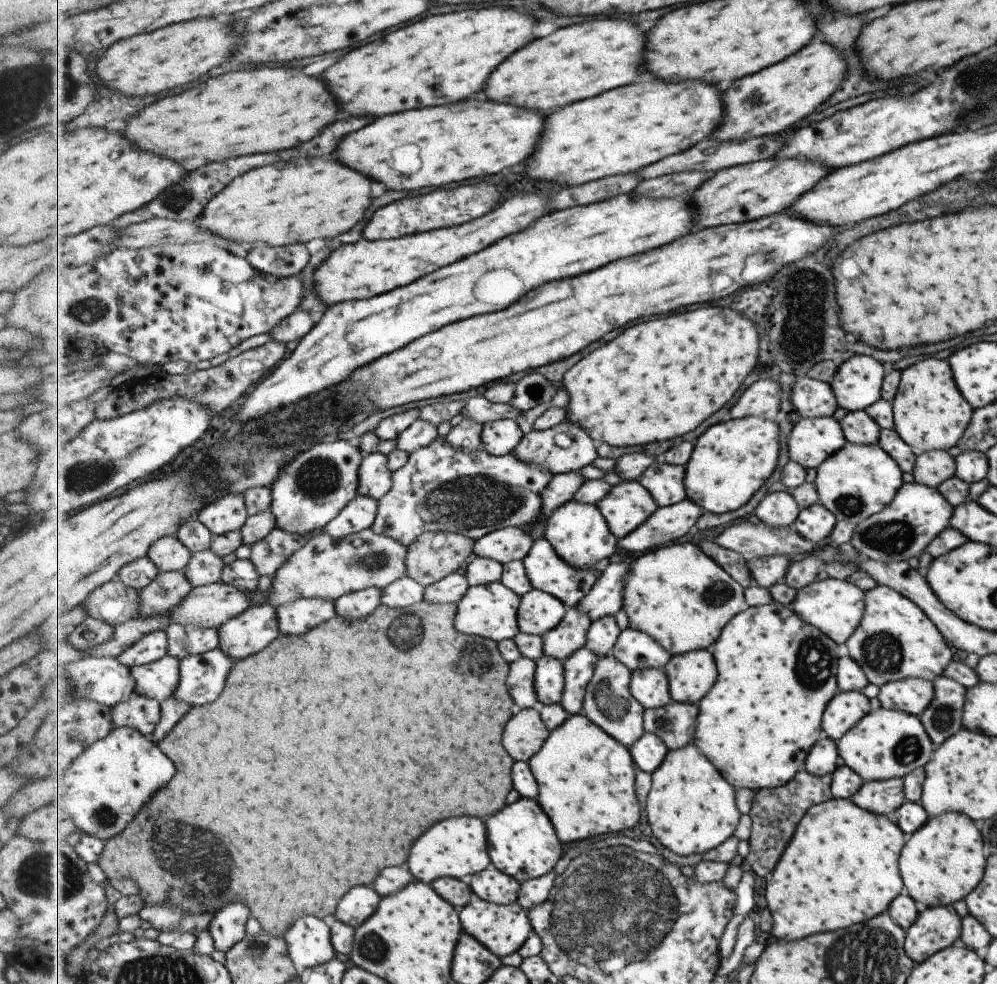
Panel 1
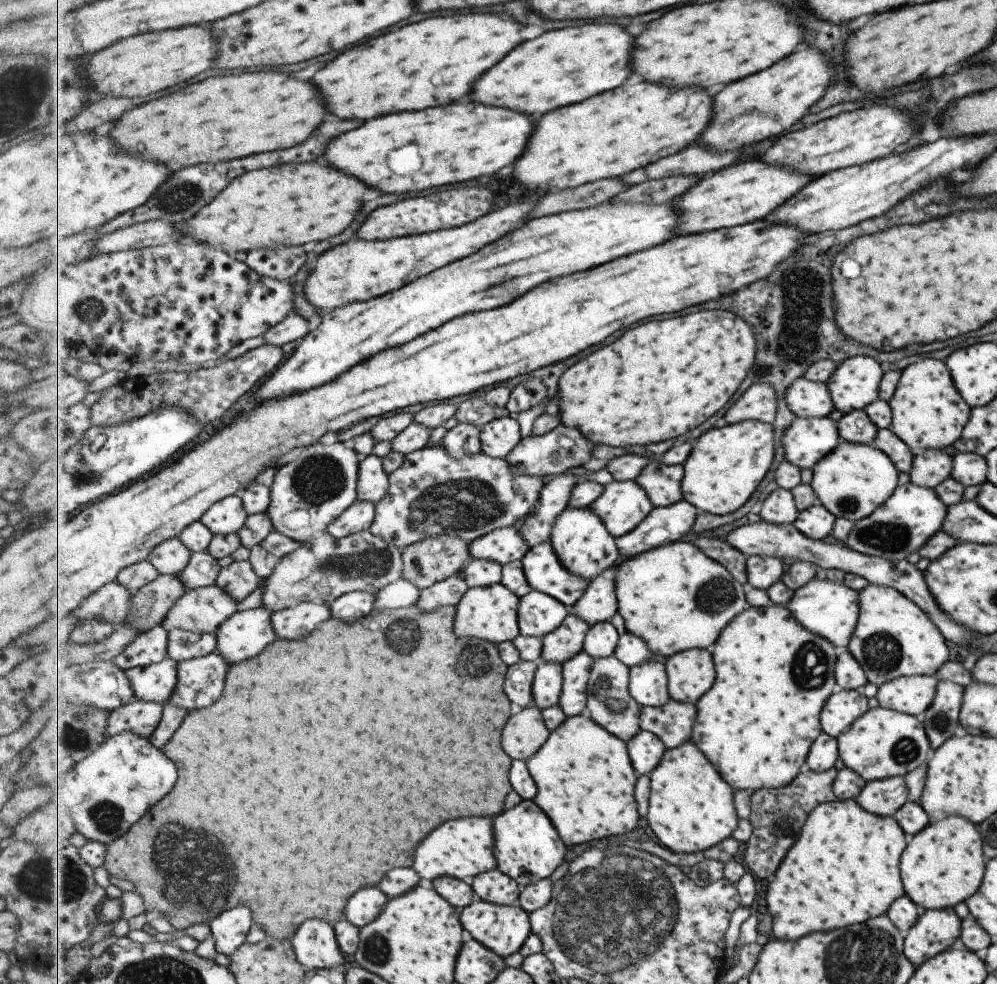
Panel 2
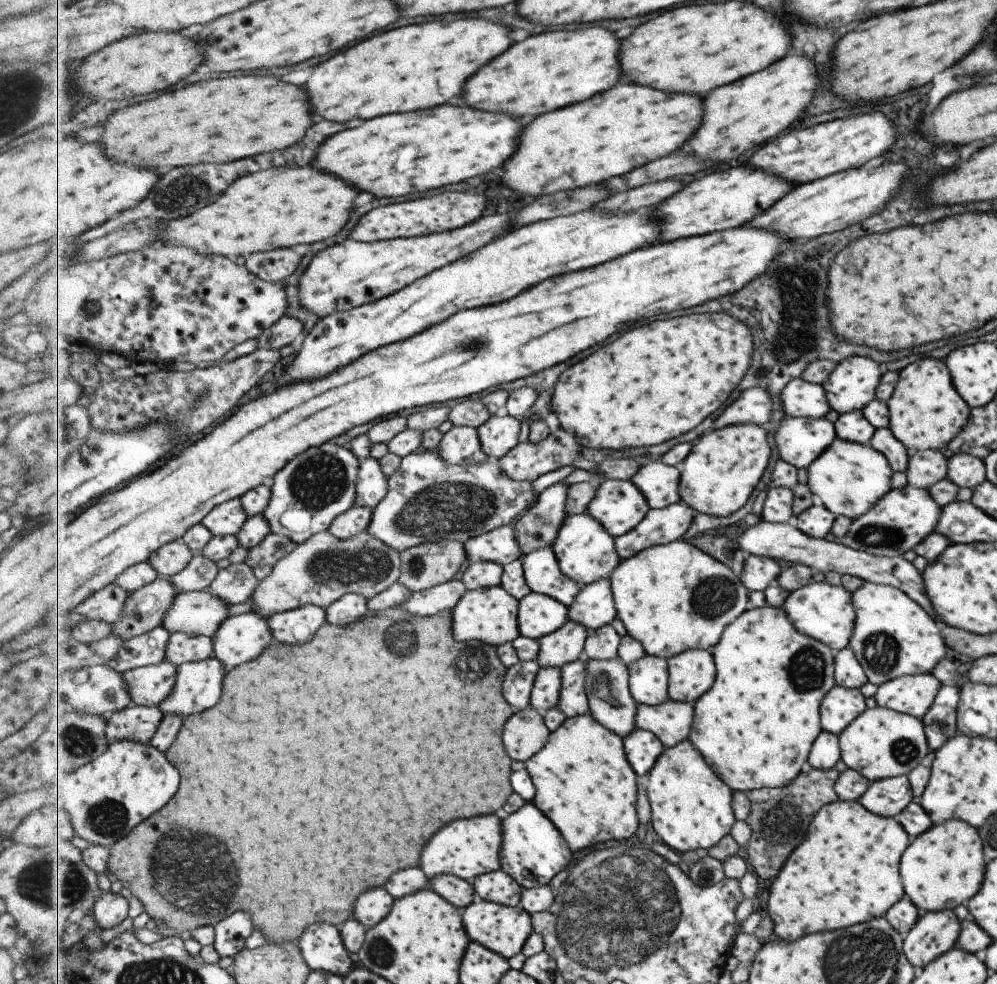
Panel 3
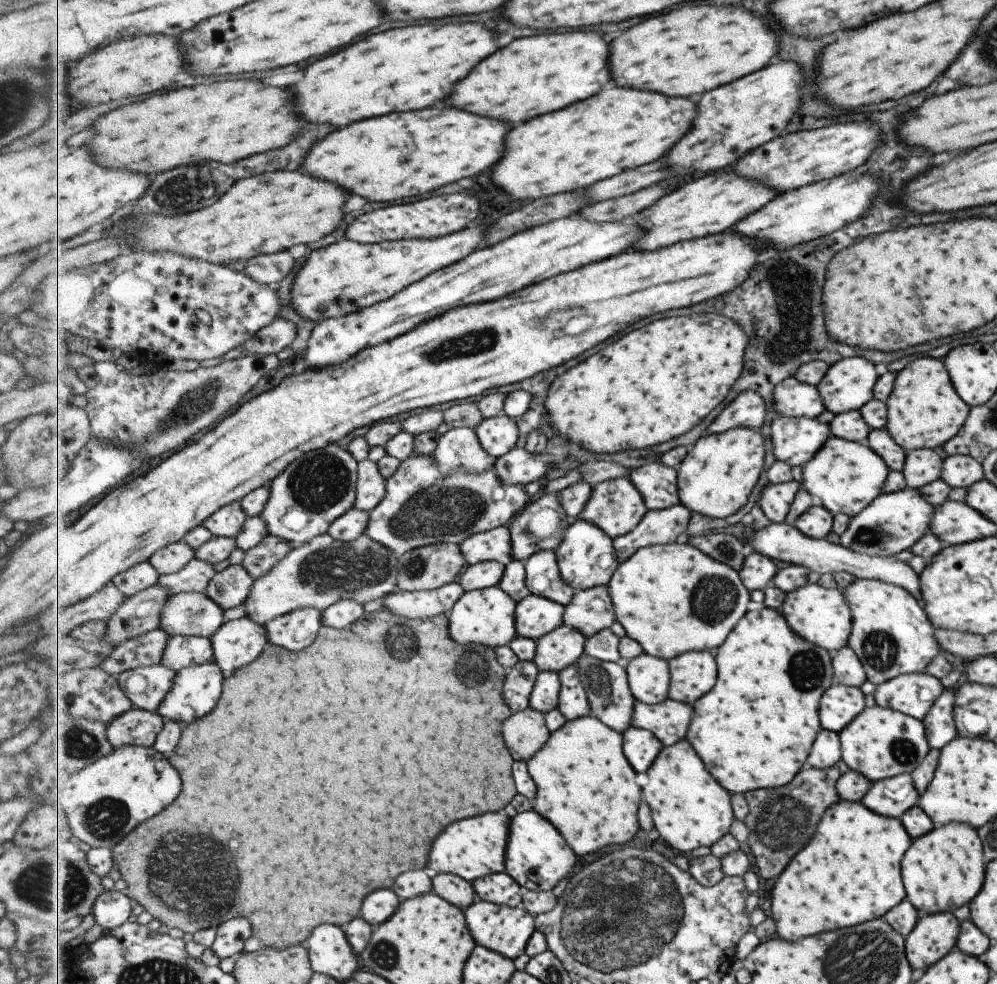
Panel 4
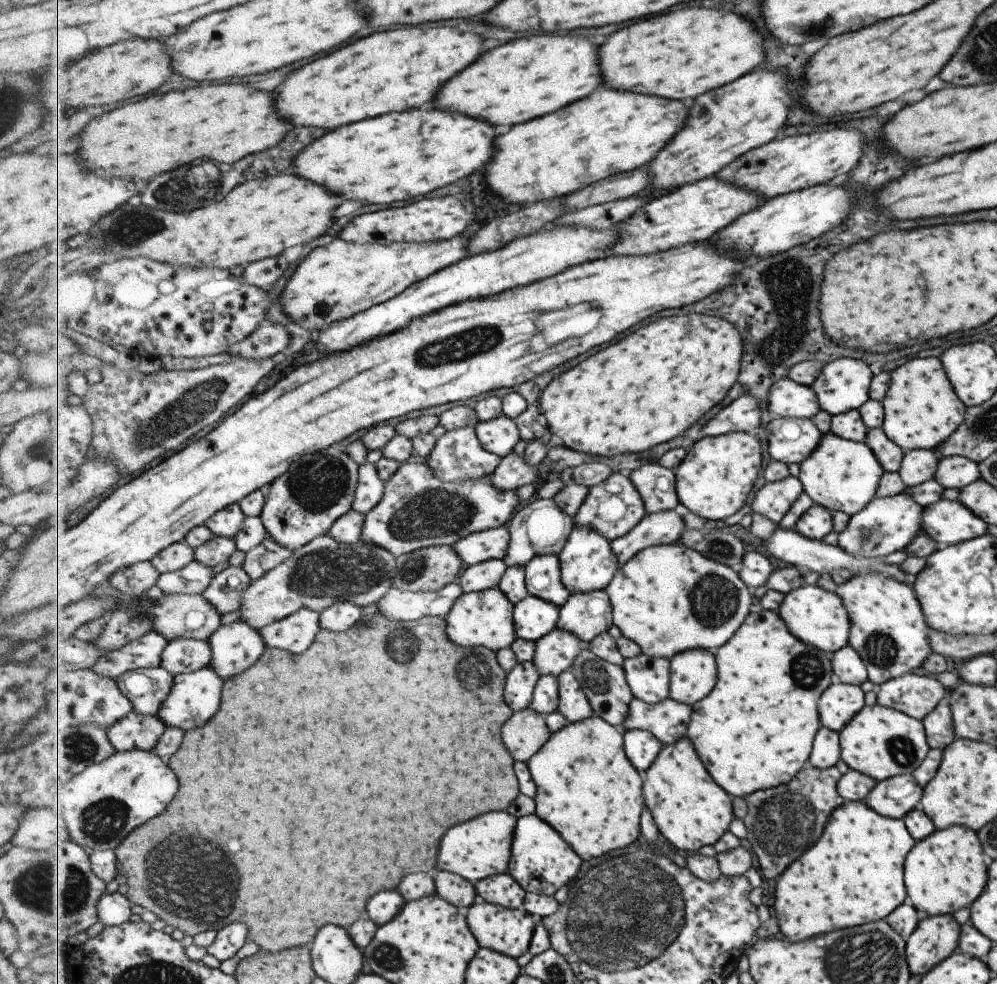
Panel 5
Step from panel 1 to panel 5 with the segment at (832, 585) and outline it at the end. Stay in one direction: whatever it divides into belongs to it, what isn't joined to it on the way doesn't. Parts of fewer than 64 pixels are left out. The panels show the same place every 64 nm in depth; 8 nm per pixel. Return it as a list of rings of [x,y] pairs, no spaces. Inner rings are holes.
[[[804,584],[801,588],[786,594],[778,614],[790,628],[793,636],[821,652],[834,653],[848,644],[849,619],[841,599],[834,592],[827,592],[817,585]]]

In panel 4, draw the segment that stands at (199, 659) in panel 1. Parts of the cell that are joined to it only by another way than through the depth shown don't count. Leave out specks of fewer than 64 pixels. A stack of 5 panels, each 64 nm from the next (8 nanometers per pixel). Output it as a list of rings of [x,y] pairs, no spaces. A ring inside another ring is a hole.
[[[215,662],[182,668],[174,680],[174,687],[171,689],[170,694],[166,696],[166,699],[163,700],[158,711],[165,720],[181,723],[184,728],[188,727],[197,718],[203,718],[203,716],[207,716],[209,712],[213,712],[217,708],[224,683],[225,674]]]

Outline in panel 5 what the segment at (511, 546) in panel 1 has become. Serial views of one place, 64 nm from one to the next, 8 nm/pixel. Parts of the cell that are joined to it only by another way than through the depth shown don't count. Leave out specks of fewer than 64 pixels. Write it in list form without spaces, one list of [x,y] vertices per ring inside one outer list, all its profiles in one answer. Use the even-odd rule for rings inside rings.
[[[505,526],[474,532],[454,544],[466,566],[503,559],[510,547],[510,532]]]

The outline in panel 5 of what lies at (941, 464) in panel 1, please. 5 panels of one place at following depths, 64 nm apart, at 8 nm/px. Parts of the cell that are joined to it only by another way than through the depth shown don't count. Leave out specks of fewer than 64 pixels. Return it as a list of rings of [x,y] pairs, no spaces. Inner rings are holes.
[[[913,449],[901,459],[897,474],[906,487],[917,486],[932,478],[939,455],[934,450]]]

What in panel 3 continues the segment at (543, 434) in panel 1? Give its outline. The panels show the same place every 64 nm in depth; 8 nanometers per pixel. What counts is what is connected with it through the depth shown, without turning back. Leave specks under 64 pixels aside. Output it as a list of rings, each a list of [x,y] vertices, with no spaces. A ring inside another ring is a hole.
[[[559,428],[551,433],[544,441],[532,443],[527,440],[525,443],[519,443],[513,450],[510,450],[503,458],[500,458],[502,471],[516,481],[535,482],[547,472],[559,470],[561,466],[571,465],[578,458],[583,458],[580,451],[582,443],[576,434],[570,433],[563,428]]]

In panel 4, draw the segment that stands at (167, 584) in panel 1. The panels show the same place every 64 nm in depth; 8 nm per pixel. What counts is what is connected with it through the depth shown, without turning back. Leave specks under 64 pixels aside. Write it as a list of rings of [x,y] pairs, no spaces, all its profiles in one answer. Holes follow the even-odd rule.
[[[153,585],[139,594],[128,597],[119,610],[107,621],[103,642],[119,646],[160,628],[160,616],[173,595],[161,585]]]

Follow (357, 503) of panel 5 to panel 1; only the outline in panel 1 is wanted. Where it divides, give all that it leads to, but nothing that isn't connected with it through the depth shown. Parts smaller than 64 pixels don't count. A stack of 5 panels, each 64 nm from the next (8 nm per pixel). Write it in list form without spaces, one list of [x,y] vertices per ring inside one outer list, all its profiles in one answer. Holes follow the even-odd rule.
[[[383,453],[364,455],[364,461],[360,467],[359,495],[375,500],[385,498],[394,483],[394,476],[388,464],[388,455]]]

